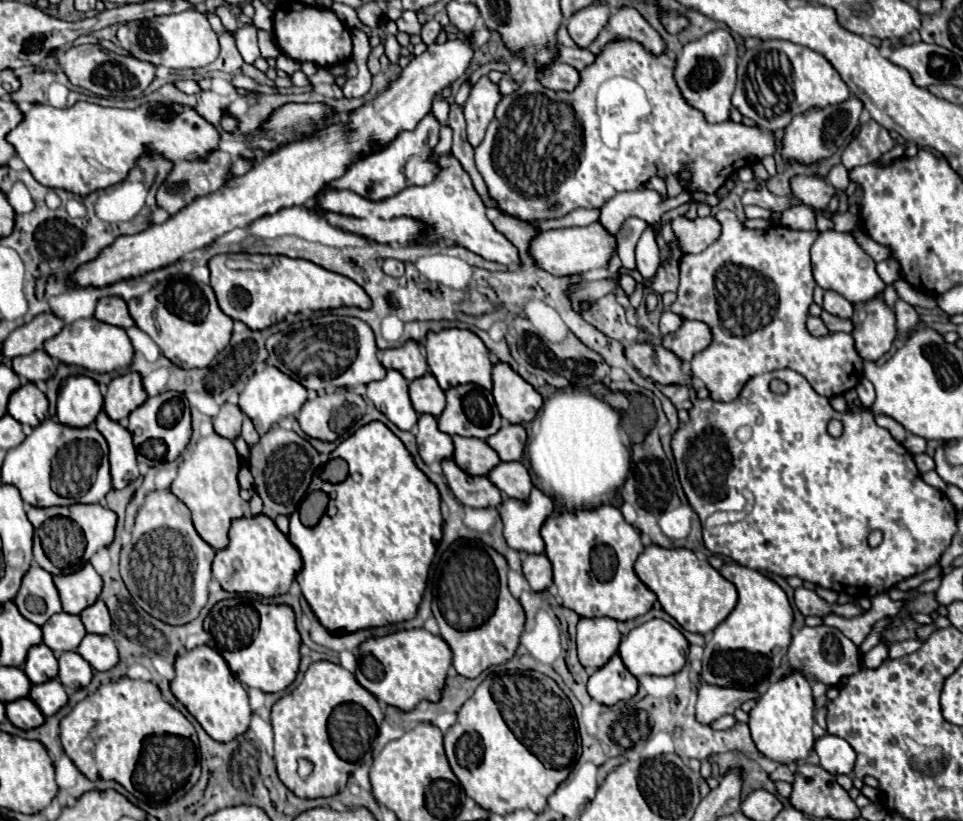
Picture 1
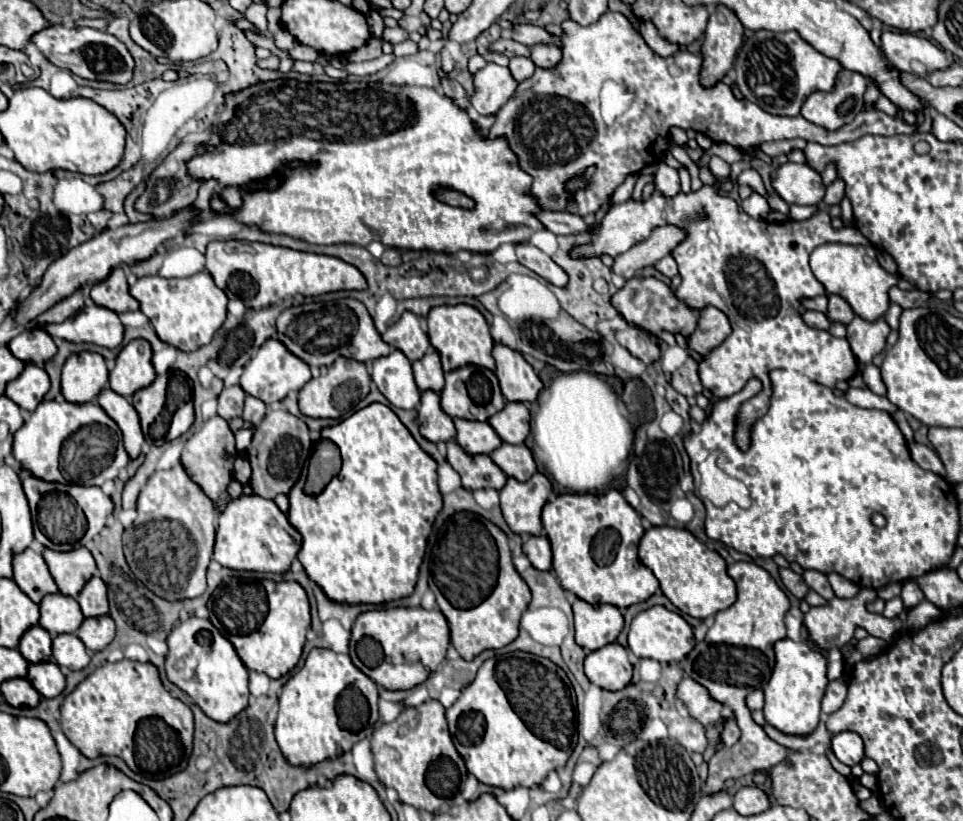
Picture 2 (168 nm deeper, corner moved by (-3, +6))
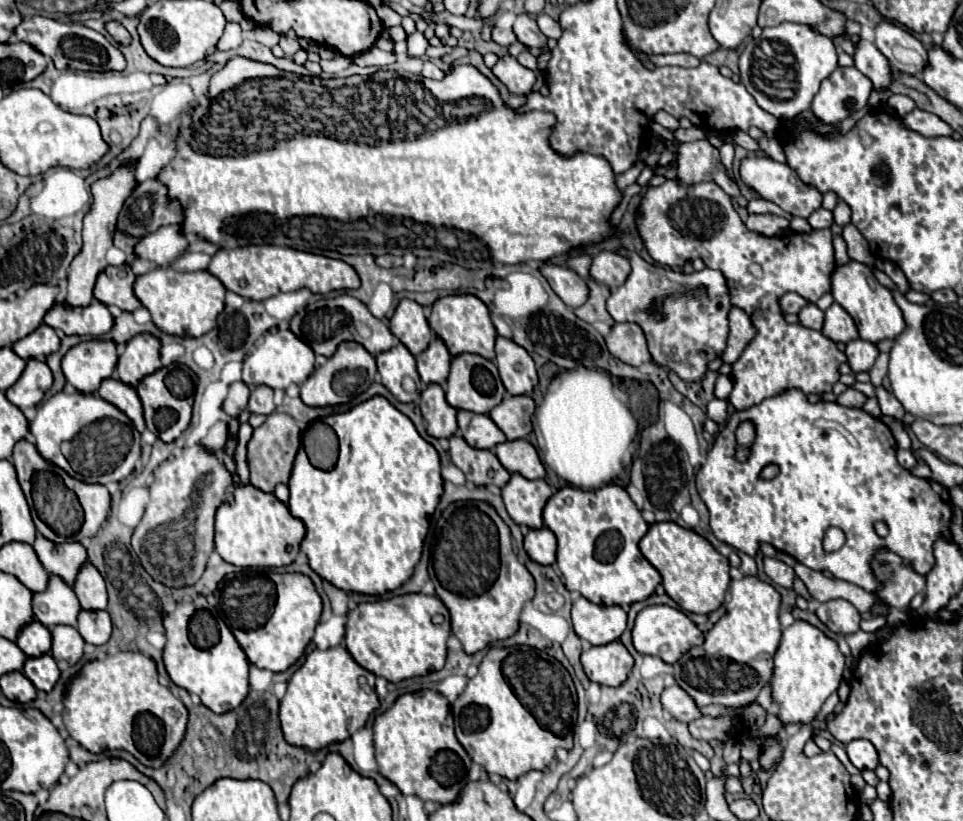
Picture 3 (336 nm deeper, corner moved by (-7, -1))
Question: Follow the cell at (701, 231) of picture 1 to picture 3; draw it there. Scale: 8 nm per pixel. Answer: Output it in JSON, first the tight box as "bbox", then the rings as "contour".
{"bbox":[589,252,631,290],"contour":[[[599,252],[593,258],[589,276],[595,282],[605,284],[609,290],[613,290],[619,284],[623,284],[623,280],[629,276],[629,272],[631,272],[631,268],[629,268],[627,258],[615,254],[615,252]]]}

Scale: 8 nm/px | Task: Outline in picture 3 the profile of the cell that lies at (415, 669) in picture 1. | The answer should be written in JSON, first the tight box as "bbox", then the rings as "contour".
{"bbox":[345,592,451,682],"contour":[[[423,592],[401,594],[389,600],[357,604],[347,612],[345,646],[365,670],[399,682],[421,676],[431,670],[441,670],[447,656],[447,636],[451,634],[449,610],[437,596]]]}

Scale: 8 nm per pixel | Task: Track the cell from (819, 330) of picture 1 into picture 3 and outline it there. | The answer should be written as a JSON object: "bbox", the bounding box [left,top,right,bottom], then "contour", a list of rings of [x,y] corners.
{"bbox":[799,304,823,330],"contour":[[[807,304],[799,310],[799,322],[805,328],[821,330],[823,328],[823,310],[819,310],[815,304]]]}

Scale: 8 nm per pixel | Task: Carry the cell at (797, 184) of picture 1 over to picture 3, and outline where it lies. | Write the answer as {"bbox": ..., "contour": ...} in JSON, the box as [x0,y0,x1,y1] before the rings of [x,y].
{"bbox":[739,156,821,218],"contour":[[[749,156],[741,160],[739,166],[739,178],[741,182],[751,188],[757,196],[761,196],[763,200],[775,202],[777,206],[781,206],[785,212],[793,214],[793,216],[801,216],[801,218],[809,218],[811,212],[815,212],[817,208],[821,208],[821,192],[817,188],[811,188],[809,184],[803,184],[799,180],[799,176],[795,176],[795,172],[781,162],[775,162],[771,158],[765,156]]]}

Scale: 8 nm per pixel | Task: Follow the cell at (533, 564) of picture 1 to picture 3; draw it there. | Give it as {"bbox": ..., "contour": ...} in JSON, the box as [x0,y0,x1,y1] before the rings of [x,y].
{"bbox":[525,526,557,564],"contour":[[[543,526],[539,530],[525,532],[525,552],[539,564],[553,564],[557,554],[555,534]]]}

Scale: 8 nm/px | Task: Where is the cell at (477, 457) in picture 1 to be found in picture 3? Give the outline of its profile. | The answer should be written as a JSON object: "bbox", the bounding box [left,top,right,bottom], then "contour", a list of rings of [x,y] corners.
{"bbox":[457,410,507,450],"contour":[[[457,410],[457,422],[463,438],[473,448],[485,448],[491,450],[495,444],[501,444],[507,440],[503,432],[497,428],[497,424],[487,414],[475,414],[469,410]]]}

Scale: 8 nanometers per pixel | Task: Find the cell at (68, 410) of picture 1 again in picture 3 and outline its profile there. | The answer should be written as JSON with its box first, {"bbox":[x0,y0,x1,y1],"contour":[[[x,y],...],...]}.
{"bbox":[61,340,117,392],"contour":[[[85,340],[73,346],[61,360],[63,374],[79,392],[97,392],[101,380],[111,378],[117,364],[113,340]]]}

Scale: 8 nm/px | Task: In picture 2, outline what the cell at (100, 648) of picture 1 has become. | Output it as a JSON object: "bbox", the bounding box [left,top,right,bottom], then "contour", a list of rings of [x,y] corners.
{"bbox":[77,617,115,651],"contour":[[[99,617],[99,621],[85,619],[83,625],[79,627],[77,637],[83,641],[83,645],[91,651],[101,651],[105,649],[113,639],[115,639],[115,623],[111,617]]]}

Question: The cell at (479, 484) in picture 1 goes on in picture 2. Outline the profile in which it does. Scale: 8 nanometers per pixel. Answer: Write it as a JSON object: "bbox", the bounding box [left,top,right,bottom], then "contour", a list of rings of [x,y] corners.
{"bbox":[447,441,507,491],"contour":[[[457,441],[447,443],[447,461],[461,475],[461,483],[469,491],[477,489],[501,489],[507,483],[507,475],[489,457],[471,457],[459,449]]]}

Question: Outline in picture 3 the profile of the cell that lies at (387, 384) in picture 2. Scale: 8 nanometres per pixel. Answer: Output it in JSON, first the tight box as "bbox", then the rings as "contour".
{"bbox":[375,344,421,402],"contour":[[[397,344],[377,354],[375,358],[381,374],[381,384],[387,386],[399,402],[415,402],[419,398],[419,392],[405,392],[401,384],[405,376],[411,376],[415,382],[421,382],[415,368],[415,356],[403,344]]]}

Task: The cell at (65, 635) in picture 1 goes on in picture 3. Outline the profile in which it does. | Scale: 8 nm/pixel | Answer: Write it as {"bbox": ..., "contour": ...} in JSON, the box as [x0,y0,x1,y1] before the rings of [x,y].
{"bbox":[33,576,79,628],"contour":[[[49,576],[47,588],[33,594],[33,614],[47,628],[53,628],[55,624],[75,626],[79,610],[79,600],[73,588],[59,576]]]}

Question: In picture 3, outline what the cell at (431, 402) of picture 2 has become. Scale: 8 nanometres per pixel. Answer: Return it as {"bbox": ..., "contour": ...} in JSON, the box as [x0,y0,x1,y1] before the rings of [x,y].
{"bbox":[421,384,457,438],"contour":[[[427,384],[421,392],[421,414],[427,432],[435,438],[451,438],[457,432],[457,410],[447,404],[445,392],[439,384]]]}

